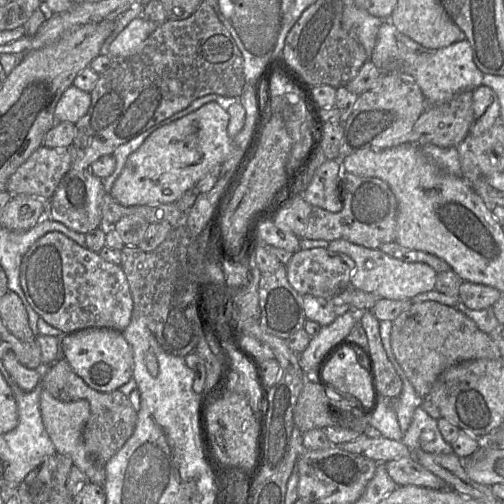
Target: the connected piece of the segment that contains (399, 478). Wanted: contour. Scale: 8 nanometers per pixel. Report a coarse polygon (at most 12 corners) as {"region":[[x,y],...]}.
{"region":[[413,457],[385,463],[398,486],[451,489]]}

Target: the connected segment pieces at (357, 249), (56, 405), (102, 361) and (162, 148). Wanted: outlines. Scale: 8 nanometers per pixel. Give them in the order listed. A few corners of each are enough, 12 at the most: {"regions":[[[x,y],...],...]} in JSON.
{"regions":[[[345,239],[327,249],[354,260],[354,289],[408,300],[435,289],[437,272]],[[42,389],[40,412],[56,452],[103,486],[104,464],[86,450],[86,400],[63,402]],[[121,331],[66,334],[63,358],[92,389],[110,393],[133,377]],[[210,102],[128,157],[109,194],[175,203],[230,156]]]}

